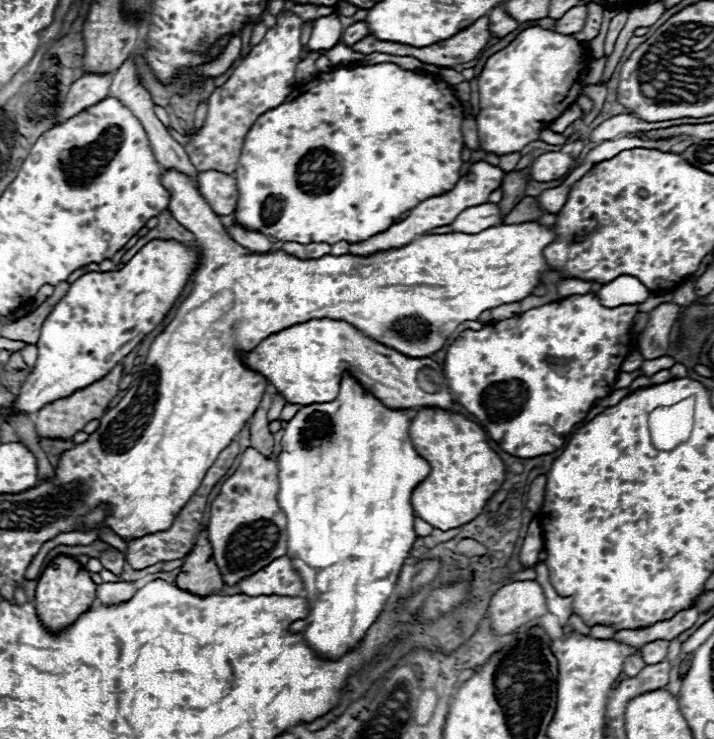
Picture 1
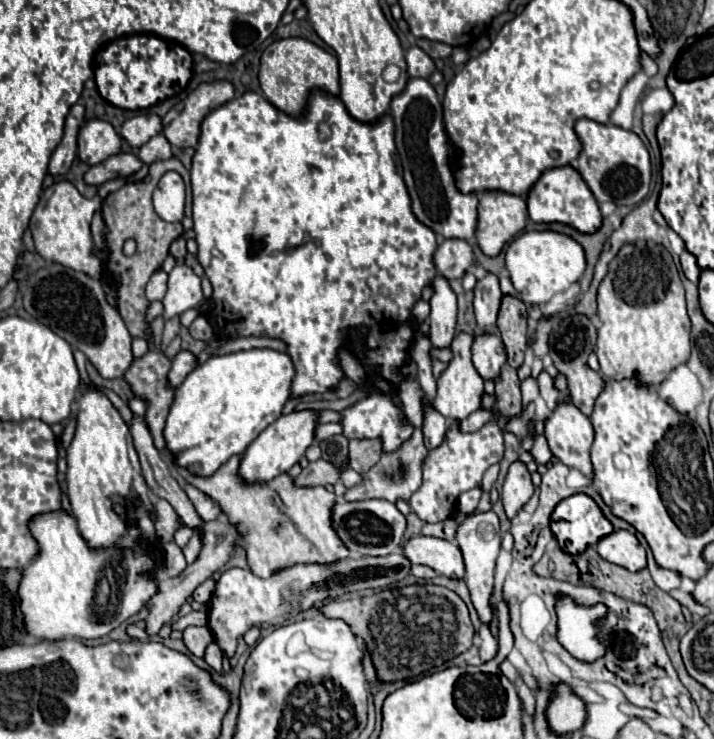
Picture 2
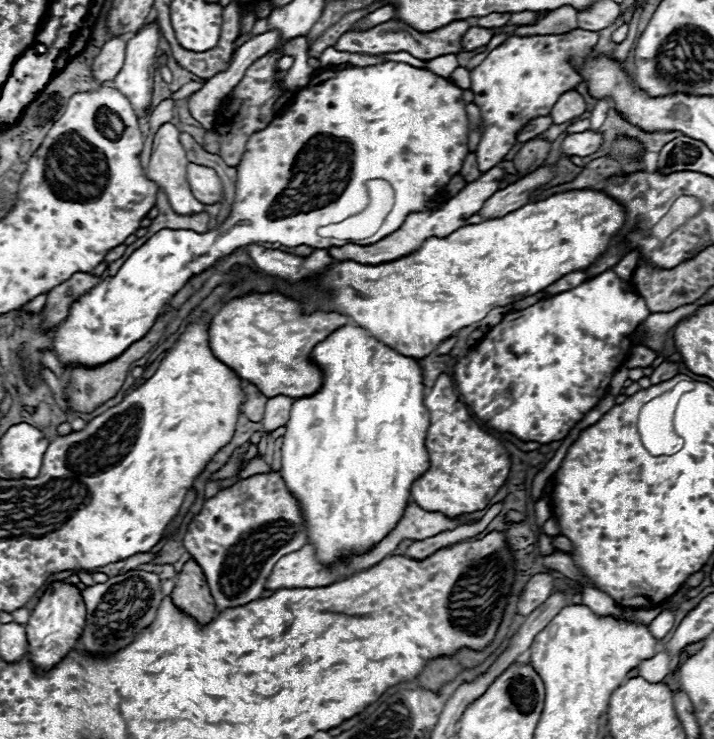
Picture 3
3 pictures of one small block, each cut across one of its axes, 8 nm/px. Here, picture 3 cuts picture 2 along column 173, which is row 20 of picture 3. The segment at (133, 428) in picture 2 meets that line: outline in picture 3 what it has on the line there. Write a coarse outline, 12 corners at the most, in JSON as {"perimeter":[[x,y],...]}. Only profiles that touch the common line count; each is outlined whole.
{"perimeter":[[494,14],[472,20],[472,26],[498,28],[504,26],[510,14]]}

